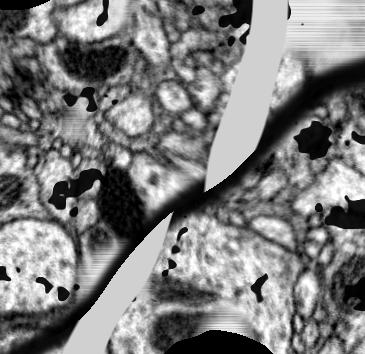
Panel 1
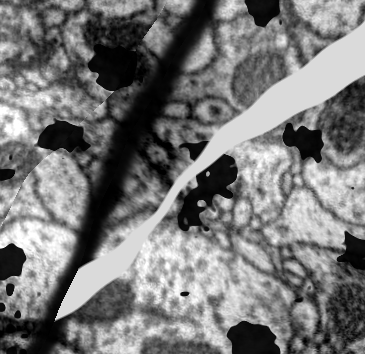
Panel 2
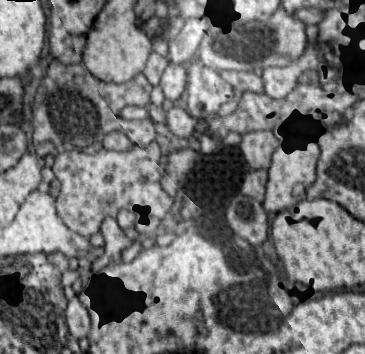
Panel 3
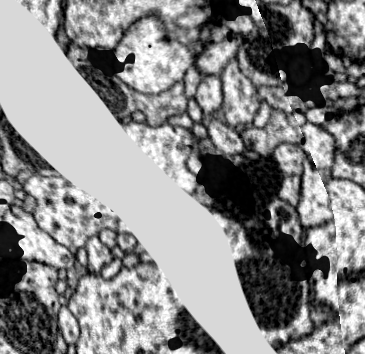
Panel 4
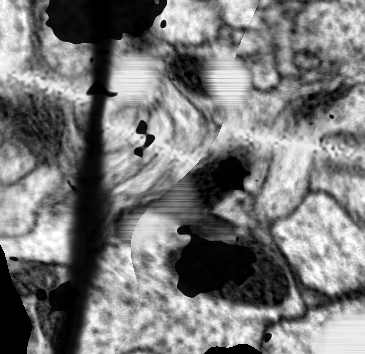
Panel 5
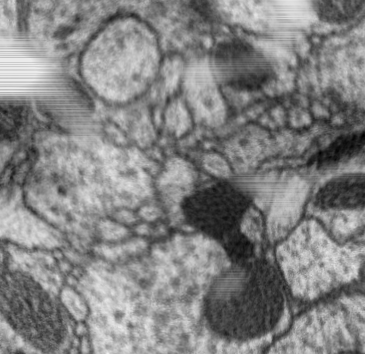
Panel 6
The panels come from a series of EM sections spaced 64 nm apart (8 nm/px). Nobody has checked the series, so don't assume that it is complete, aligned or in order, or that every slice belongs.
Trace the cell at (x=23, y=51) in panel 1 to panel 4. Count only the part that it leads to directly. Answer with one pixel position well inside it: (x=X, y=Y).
(x=313, y=6)

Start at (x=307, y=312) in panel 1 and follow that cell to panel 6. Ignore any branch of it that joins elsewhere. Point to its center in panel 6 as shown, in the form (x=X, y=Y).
(x=72, y=301)

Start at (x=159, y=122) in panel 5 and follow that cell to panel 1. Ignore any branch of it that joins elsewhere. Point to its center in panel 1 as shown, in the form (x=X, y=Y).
(x=171, y=96)

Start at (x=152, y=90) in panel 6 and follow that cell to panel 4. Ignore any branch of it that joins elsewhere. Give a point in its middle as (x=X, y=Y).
(x=214, y=60)

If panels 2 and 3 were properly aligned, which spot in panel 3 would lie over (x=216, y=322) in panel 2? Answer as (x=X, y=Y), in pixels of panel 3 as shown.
(x=144, y=326)

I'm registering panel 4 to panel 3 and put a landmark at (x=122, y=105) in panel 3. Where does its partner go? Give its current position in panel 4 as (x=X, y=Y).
(x=161, y=112)

